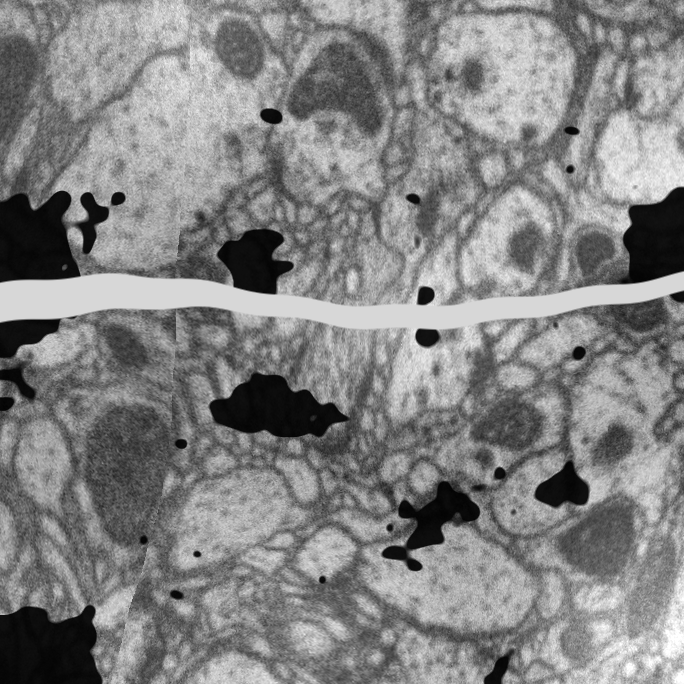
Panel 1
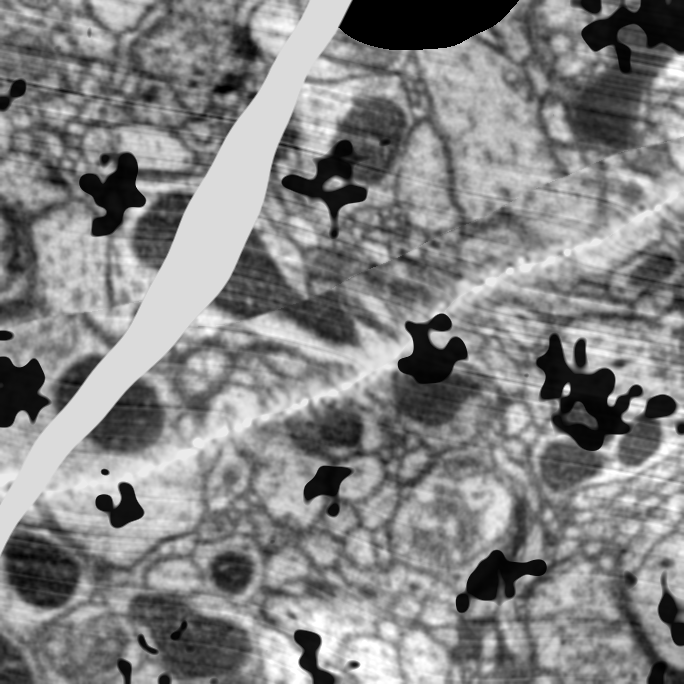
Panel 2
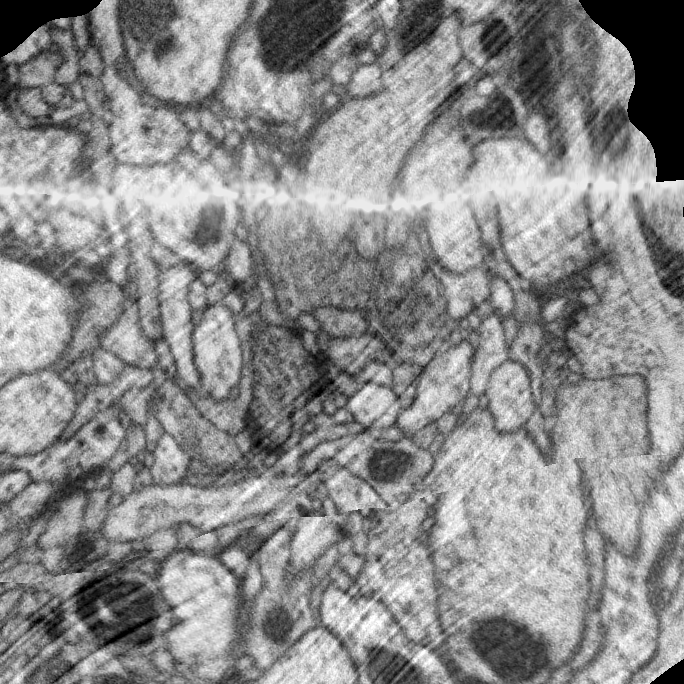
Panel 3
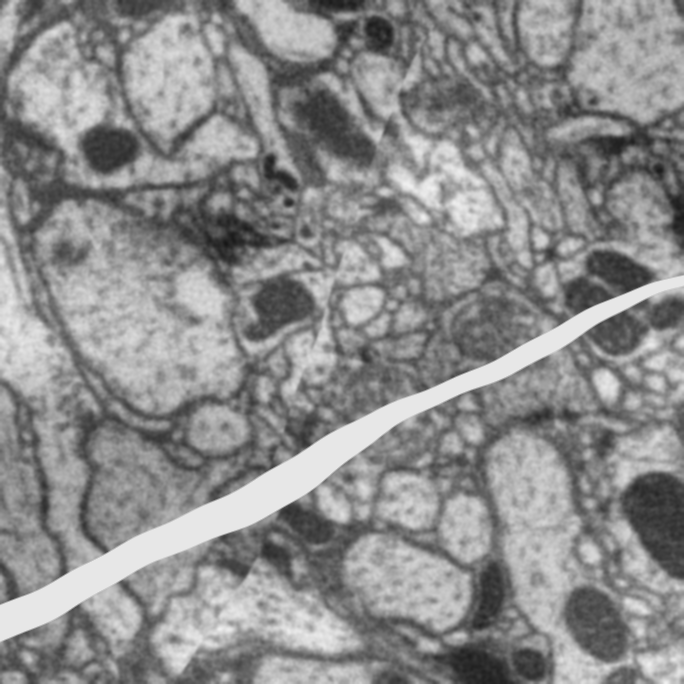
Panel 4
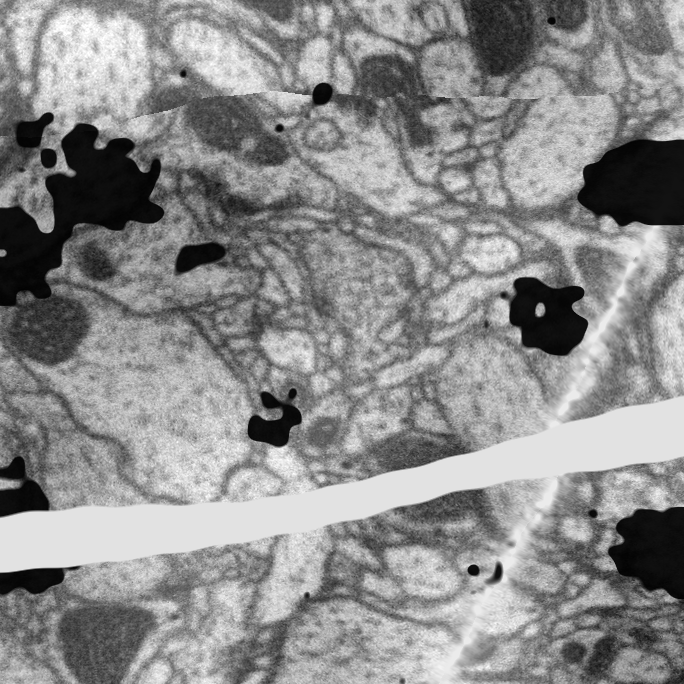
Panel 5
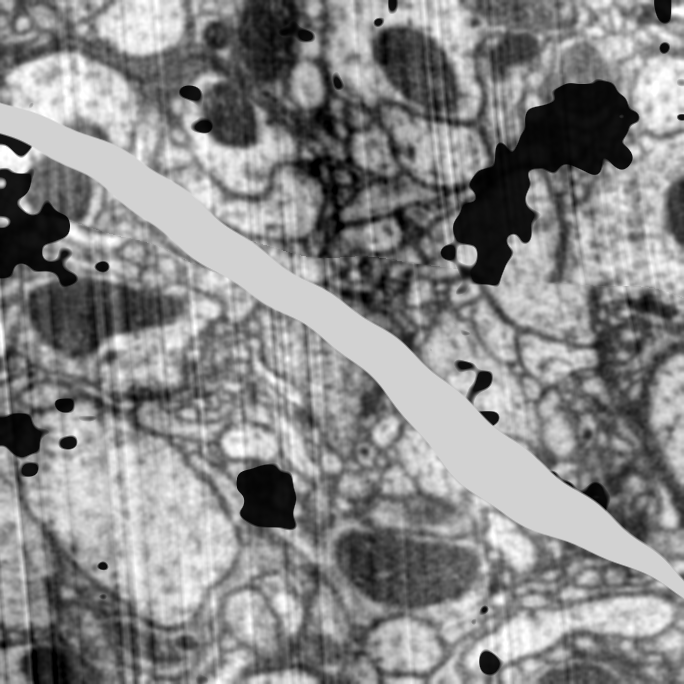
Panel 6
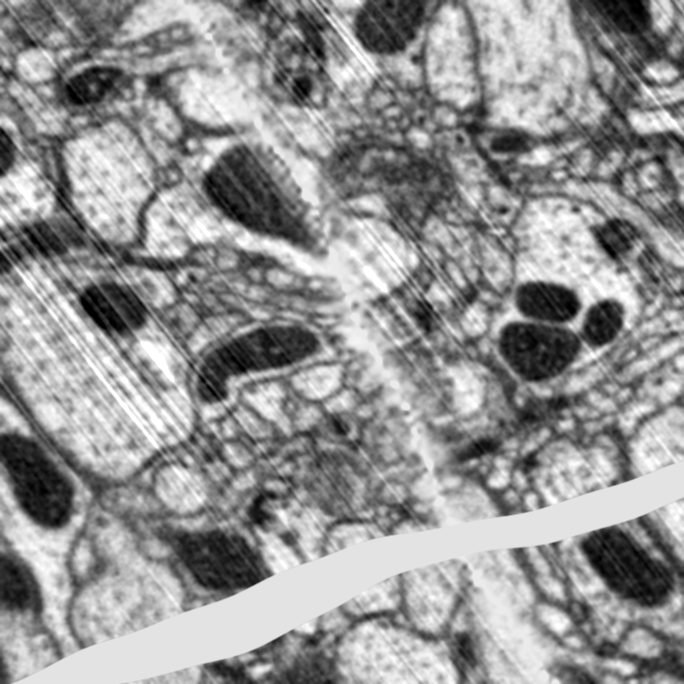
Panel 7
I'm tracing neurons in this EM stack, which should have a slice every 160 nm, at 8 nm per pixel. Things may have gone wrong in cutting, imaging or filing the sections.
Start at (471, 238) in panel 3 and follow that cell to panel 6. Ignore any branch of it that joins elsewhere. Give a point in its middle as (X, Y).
(399, 645)

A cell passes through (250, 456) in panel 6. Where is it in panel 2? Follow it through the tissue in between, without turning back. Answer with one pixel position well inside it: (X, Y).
(352, 480)

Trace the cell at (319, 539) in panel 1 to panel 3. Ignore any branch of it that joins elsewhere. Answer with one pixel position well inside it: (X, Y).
(217, 355)

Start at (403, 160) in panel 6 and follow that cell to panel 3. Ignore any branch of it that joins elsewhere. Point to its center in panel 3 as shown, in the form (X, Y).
(28, 417)

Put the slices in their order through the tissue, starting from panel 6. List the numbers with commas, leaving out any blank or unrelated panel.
6, 1, 5, 3, 4, 7, 2

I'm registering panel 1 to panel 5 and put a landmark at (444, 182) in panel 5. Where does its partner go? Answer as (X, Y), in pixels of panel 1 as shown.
(419, 480)

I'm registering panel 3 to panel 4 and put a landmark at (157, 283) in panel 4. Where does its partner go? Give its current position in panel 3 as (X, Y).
(463, 562)

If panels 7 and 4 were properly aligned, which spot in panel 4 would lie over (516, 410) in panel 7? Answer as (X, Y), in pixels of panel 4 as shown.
(583, 379)

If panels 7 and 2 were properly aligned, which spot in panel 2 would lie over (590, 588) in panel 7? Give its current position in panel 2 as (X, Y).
(574, 678)

